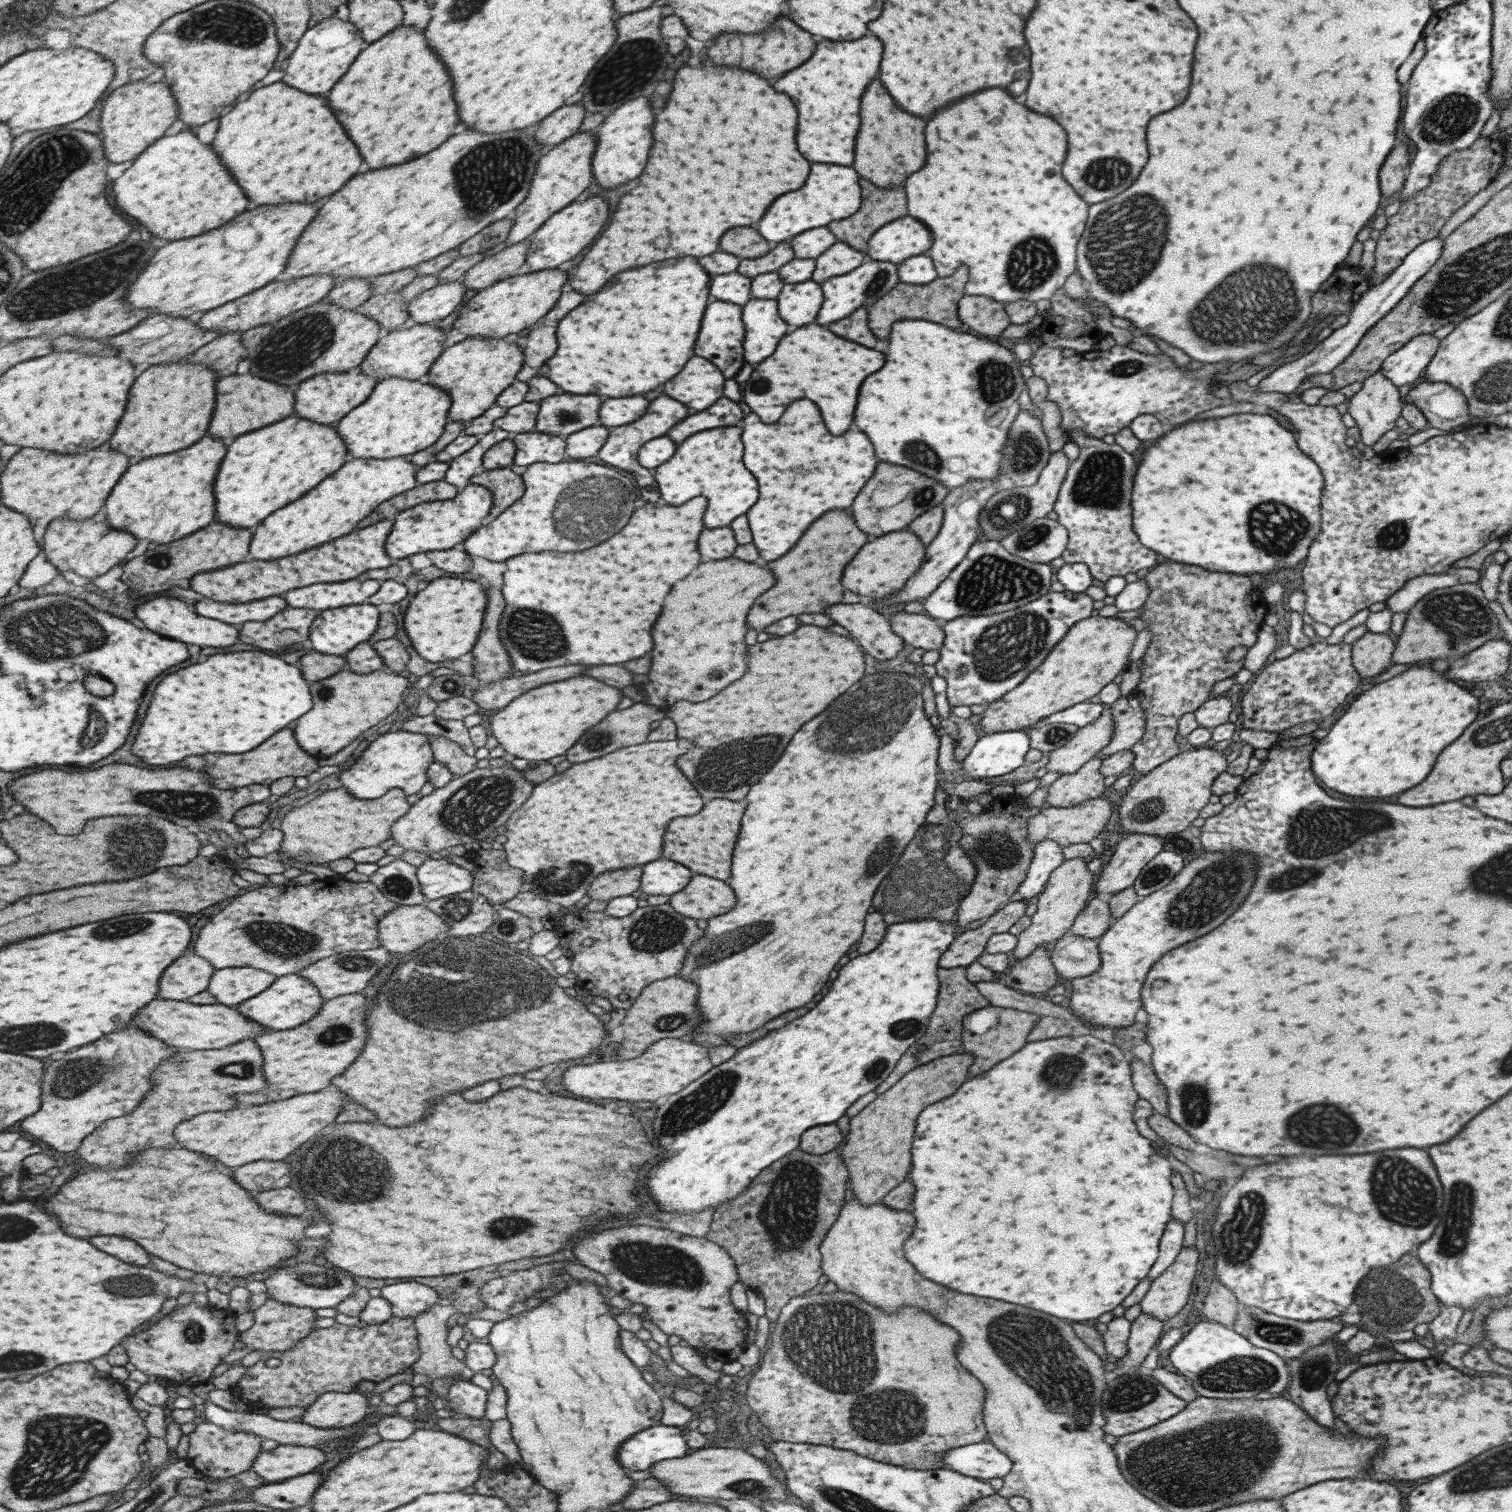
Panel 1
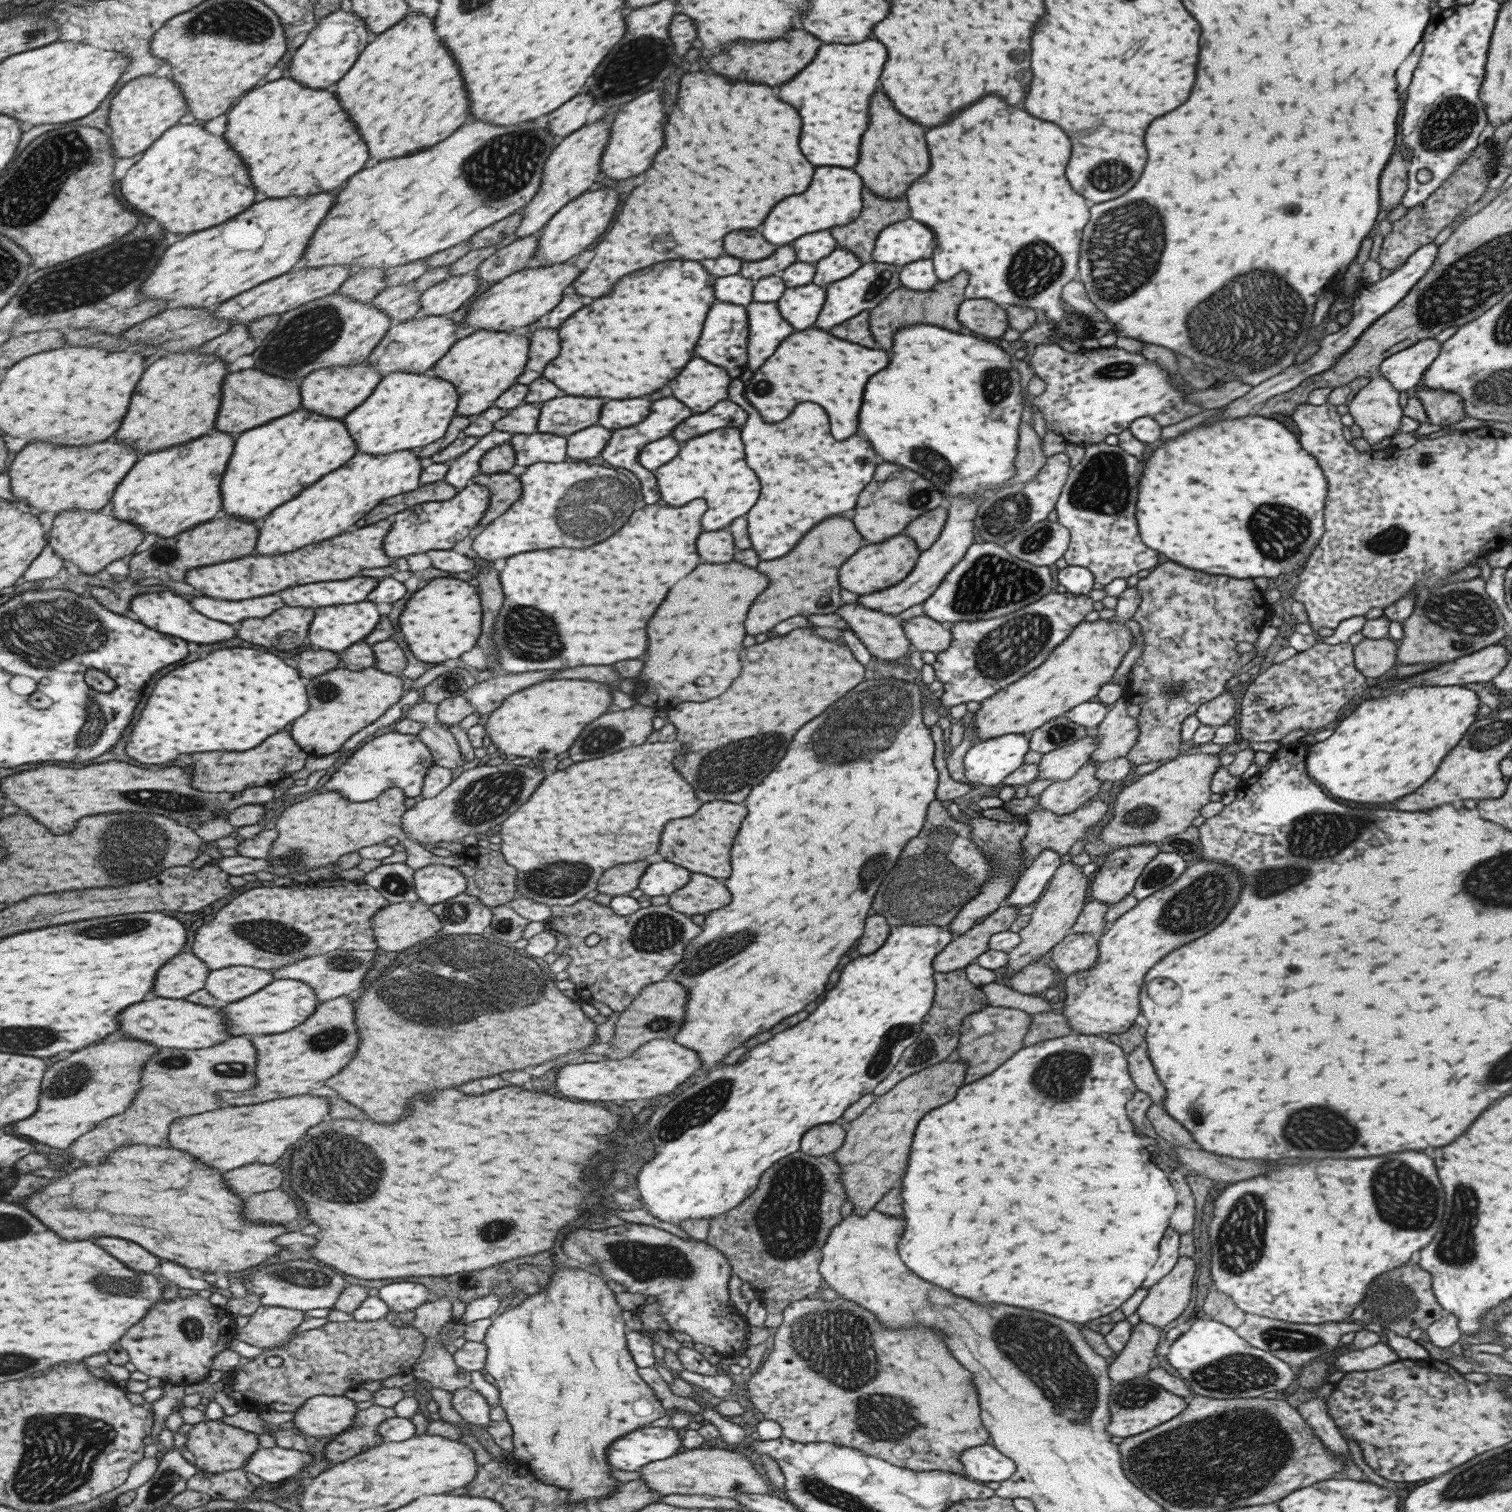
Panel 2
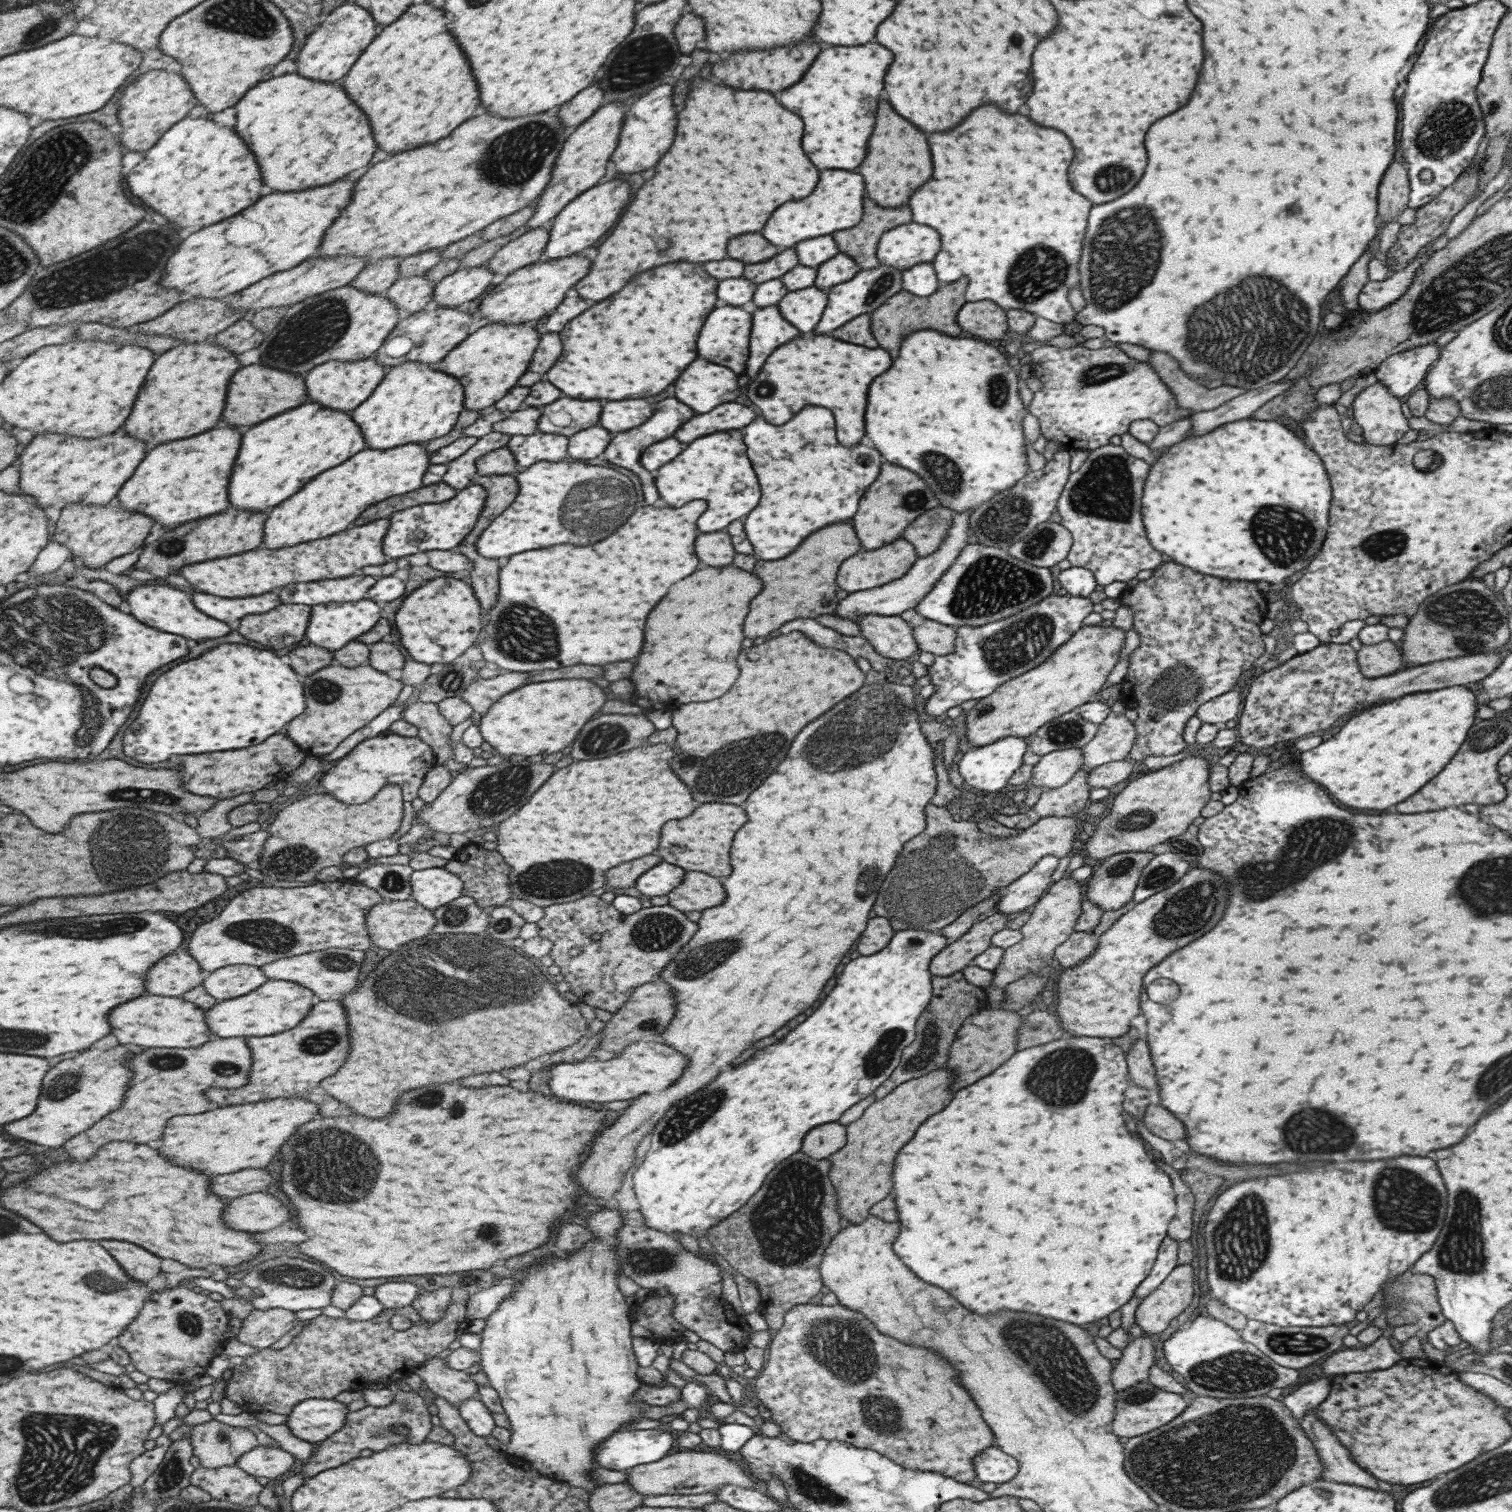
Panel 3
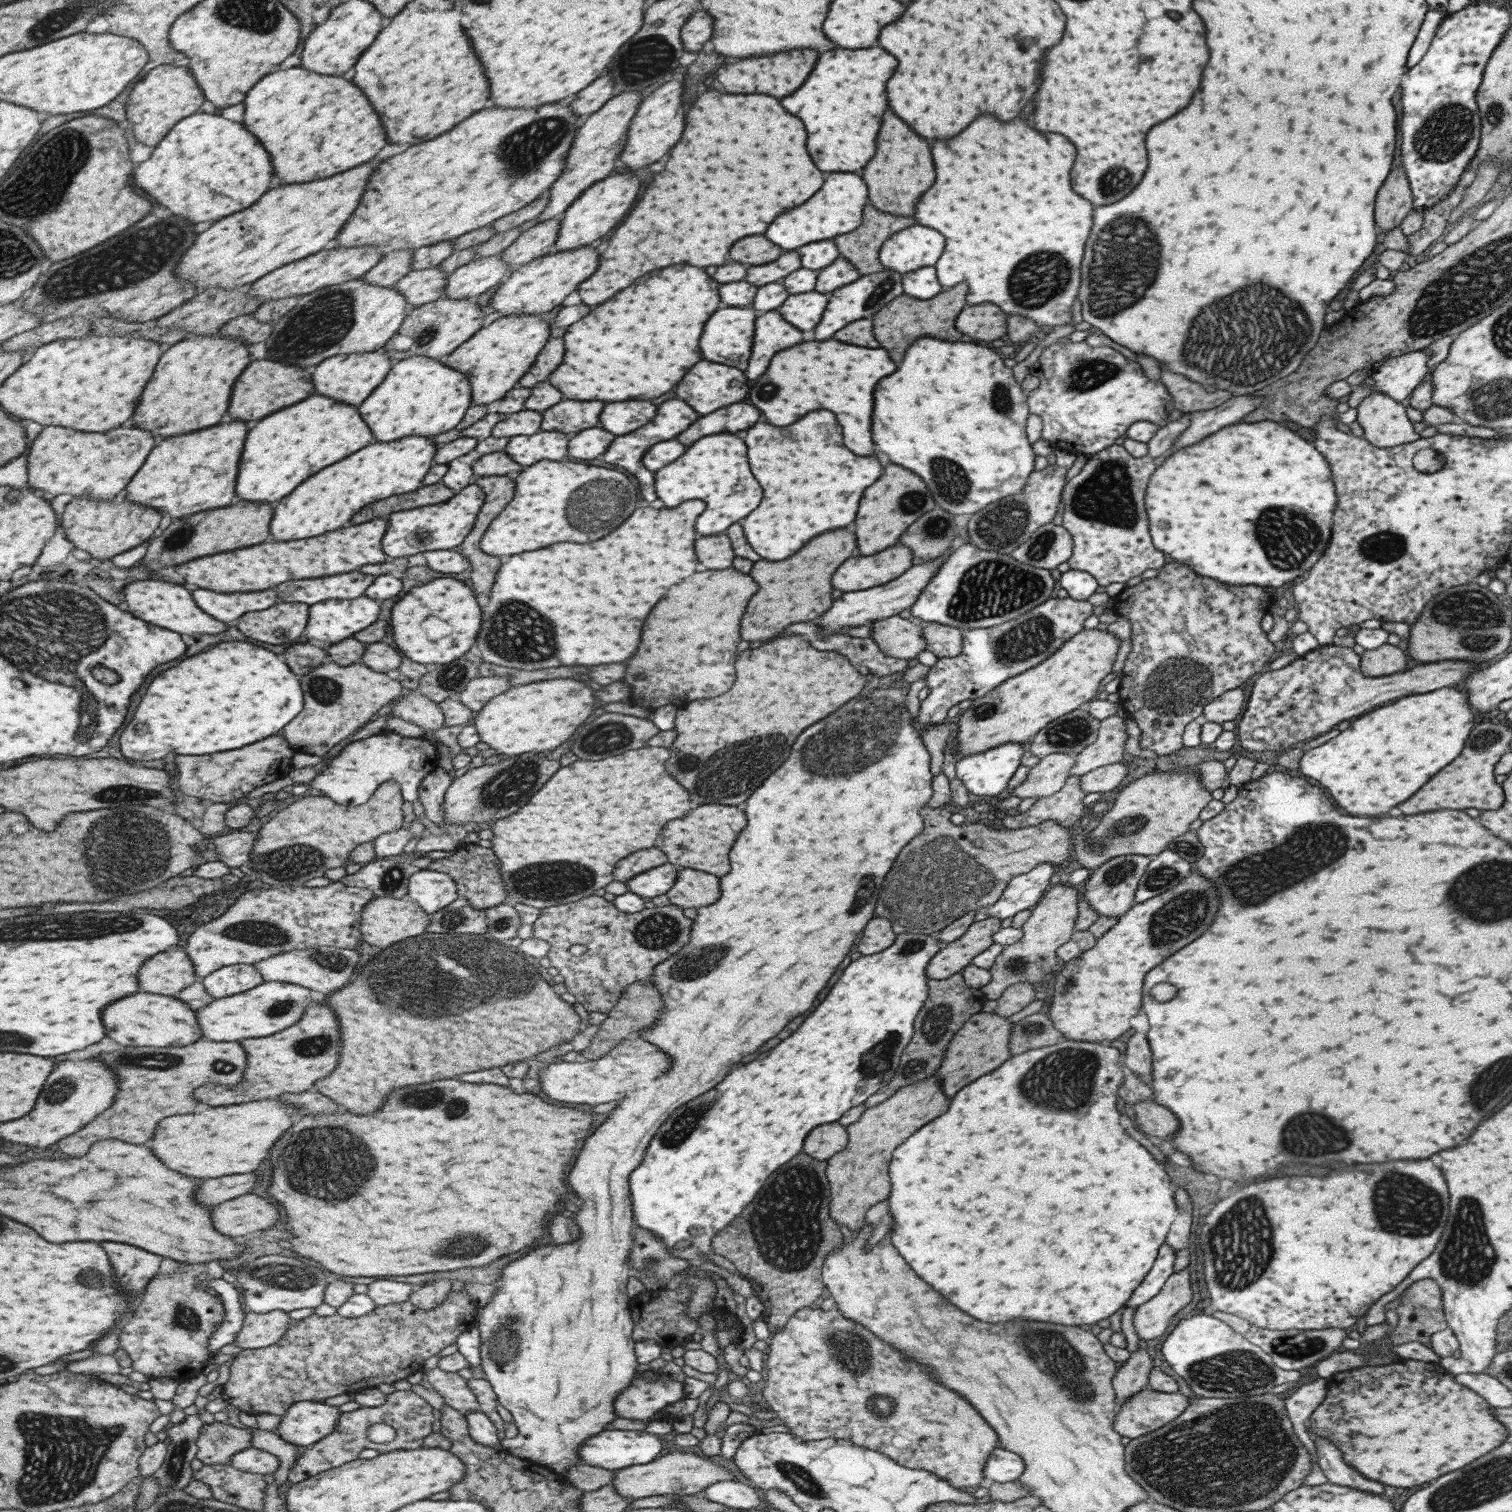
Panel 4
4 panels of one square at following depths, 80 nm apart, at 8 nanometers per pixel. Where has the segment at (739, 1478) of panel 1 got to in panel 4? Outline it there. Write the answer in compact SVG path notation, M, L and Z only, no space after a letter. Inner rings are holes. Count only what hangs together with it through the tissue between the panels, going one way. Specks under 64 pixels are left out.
M662 1453L655 1461L647 1465L632 1465L625 1469L611 1472L615 1476L611 1484L618 1495L633 1499L648 1496L659 1496L671 1494L675 1496L701 1495L703 1490L714 1482L722 1480L737 1480L734 1475L729 1474L727 1468L713 1464L713 1460L695 1456L692 1453Z

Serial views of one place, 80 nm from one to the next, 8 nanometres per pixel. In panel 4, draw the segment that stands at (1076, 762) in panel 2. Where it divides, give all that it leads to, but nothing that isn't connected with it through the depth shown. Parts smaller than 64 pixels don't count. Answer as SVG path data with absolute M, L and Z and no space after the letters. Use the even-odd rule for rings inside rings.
M1053 753L1040 758L1032 766L1026 778L1012 789L1012 795L1019 798L1037 797L1038 799L1057 792L1070 776L1070 768L1075 757L1070 754Z

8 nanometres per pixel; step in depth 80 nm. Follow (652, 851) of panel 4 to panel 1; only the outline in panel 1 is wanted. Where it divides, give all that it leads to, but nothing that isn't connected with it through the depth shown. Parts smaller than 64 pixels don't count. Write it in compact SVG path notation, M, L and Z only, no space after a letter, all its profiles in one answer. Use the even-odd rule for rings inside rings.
M623 868L599 874L589 883L586 895L590 900L611 900L635 892L639 886L641 868Z

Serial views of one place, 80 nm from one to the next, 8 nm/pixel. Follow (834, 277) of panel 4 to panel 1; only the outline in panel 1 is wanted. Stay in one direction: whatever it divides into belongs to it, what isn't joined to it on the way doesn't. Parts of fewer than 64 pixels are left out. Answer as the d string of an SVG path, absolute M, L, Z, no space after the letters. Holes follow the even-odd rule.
M836 240L814 260L814 269L810 279L821 284L827 277L851 272L865 260L864 253Z

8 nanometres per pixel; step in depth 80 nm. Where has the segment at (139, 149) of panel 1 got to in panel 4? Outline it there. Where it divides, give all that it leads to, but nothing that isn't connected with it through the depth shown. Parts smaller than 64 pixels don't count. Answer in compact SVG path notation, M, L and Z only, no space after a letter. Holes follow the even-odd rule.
M158 66L148 71L135 84L126 100L126 116L131 123L128 129L133 133L136 142L156 147L175 125L199 110L199 106L206 100L204 94L187 66Z

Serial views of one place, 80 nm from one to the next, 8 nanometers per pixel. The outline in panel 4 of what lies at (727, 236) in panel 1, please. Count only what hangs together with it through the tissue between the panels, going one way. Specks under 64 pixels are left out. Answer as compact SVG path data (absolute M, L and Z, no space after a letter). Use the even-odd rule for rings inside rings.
M747 236L729 248L729 258L741 264L765 264L775 260L784 251L765 240L763 236Z

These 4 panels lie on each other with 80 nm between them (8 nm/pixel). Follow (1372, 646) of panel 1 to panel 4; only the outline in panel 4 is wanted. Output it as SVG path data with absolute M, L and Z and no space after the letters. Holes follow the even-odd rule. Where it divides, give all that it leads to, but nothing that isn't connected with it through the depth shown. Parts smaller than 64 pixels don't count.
M1386 642L1374 649L1364 649L1358 662L1361 674L1369 678L1387 676L1407 669L1405 652Z

